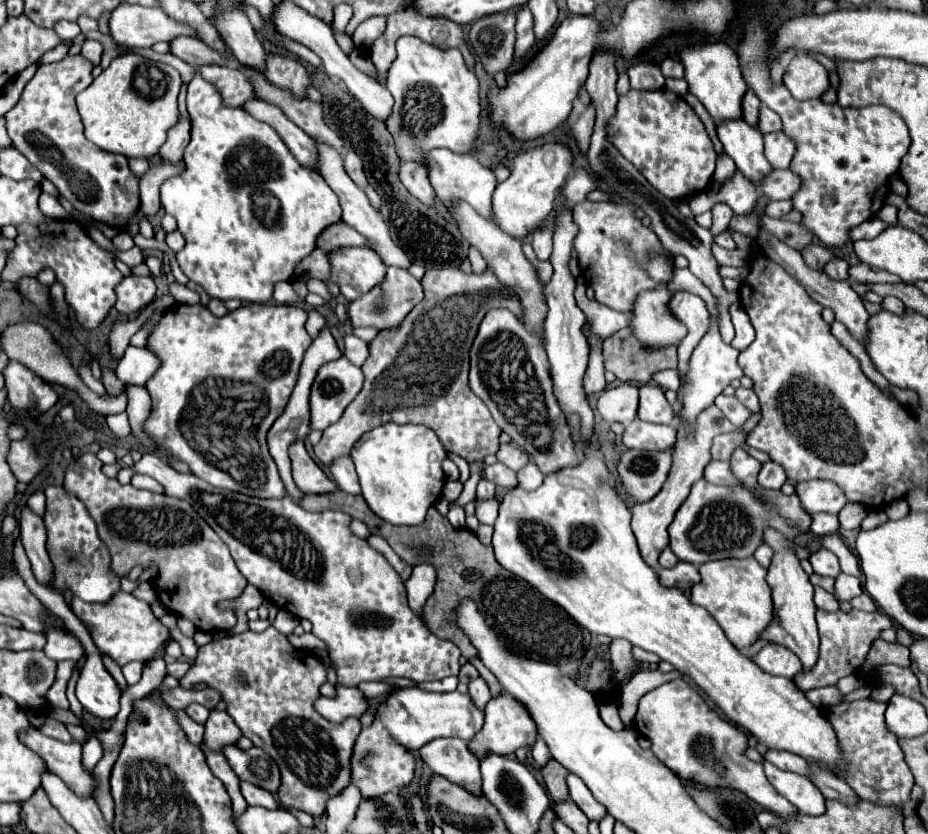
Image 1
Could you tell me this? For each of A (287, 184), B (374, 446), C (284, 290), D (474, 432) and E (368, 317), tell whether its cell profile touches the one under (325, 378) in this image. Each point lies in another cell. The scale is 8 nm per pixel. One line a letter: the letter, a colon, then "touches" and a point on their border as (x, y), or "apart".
A: apart
B: apart
C: apart
D: touches (350, 401)
E: apart

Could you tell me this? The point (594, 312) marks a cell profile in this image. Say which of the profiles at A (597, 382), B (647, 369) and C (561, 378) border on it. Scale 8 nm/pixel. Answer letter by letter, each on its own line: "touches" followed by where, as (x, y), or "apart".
A: touches (593, 334)
B: touches (615, 332)
C: touches (578, 305)

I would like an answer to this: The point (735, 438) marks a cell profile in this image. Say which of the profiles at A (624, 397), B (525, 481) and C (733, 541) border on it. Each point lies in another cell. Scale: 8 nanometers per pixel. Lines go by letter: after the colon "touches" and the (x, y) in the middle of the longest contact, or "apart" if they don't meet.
A: apart
B: apart
C: touches (732, 452)

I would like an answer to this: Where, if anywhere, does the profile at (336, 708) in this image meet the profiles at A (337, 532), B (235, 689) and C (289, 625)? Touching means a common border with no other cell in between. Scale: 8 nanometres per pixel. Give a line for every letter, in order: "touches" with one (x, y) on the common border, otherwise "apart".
A: touches (347, 686)
B: touches (326, 718)
C: apart

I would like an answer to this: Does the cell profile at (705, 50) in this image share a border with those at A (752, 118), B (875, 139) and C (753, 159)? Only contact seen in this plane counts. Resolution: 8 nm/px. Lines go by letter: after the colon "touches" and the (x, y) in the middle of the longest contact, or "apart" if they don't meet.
A: touches (741, 103)
B: touches (741, 70)
C: touches (729, 120)

